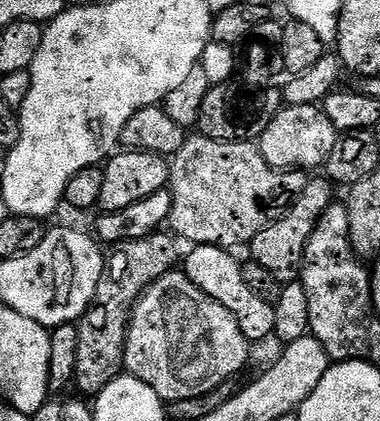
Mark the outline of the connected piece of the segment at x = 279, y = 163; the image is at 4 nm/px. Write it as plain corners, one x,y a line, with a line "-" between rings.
293,104
281,108
279,114
266,126
260,136
258,147
262,158
270,162
270,166
281,170
316,170
323,169
324,163
330,158
330,150
334,150
338,133
334,122
326,118
323,107
294,106

